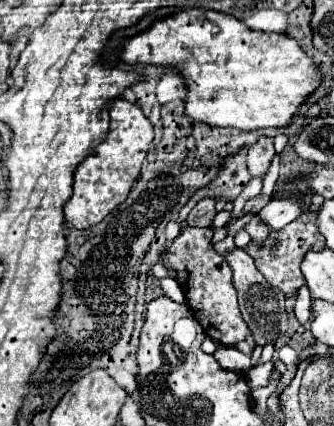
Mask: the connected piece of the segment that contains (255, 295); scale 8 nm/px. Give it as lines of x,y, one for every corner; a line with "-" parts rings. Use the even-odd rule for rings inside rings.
234,247
232,251
222,255
226,259
226,263
232,269
232,277
234,277
234,287
238,291
238,303
240,303
240,311
244,321
248,323
256,345
266,345
266,343
280,343
284,339
286,333
286,325
288,325
288,317
286,317
286,307
284,307
284,293
276,287
272,287
262,273
256,269
254,259
240,247

